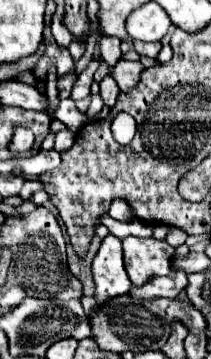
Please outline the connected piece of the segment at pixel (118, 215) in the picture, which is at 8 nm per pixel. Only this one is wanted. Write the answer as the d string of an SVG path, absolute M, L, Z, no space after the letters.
M114 199L110 205L110 217L114 217L116 221L130 221L128 203L122 203L122 199Z

